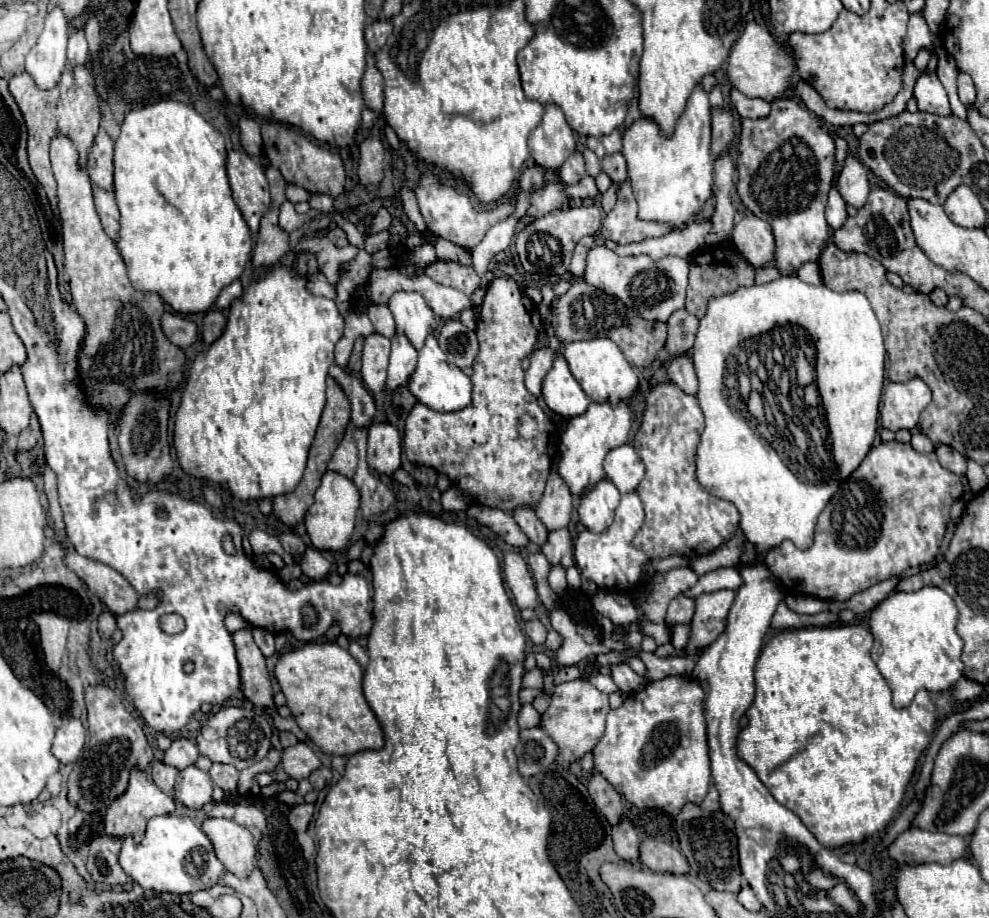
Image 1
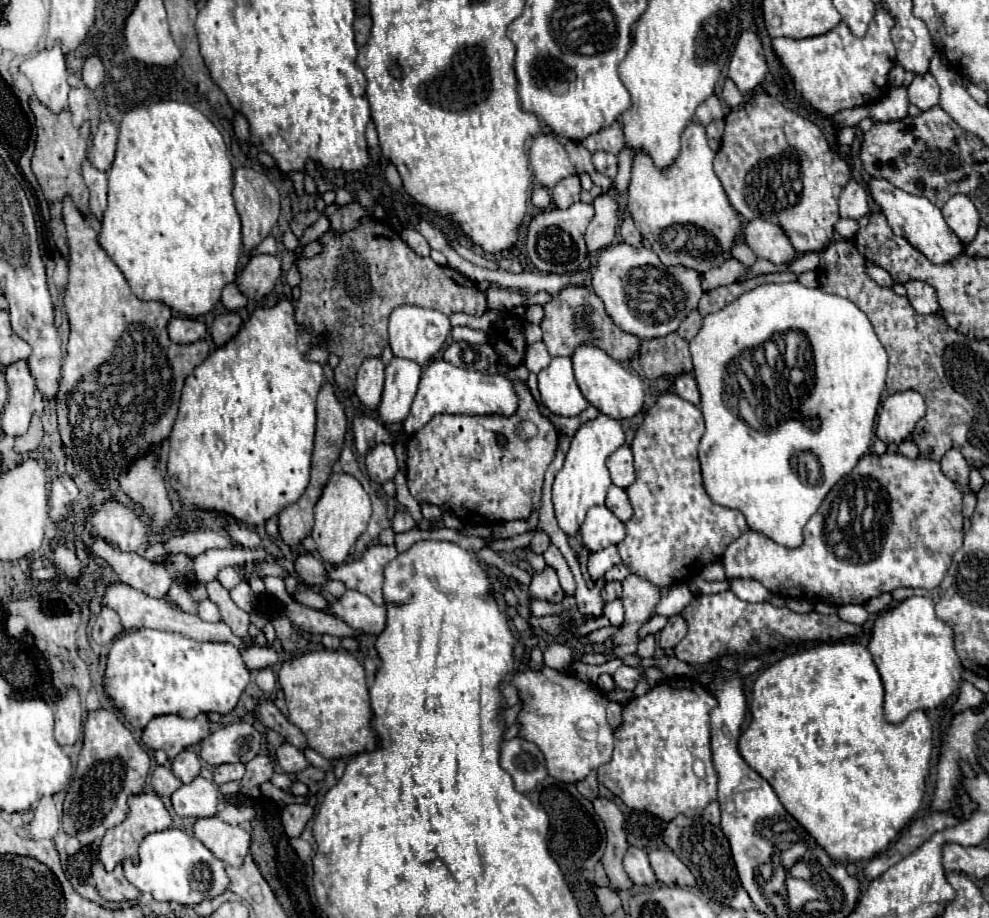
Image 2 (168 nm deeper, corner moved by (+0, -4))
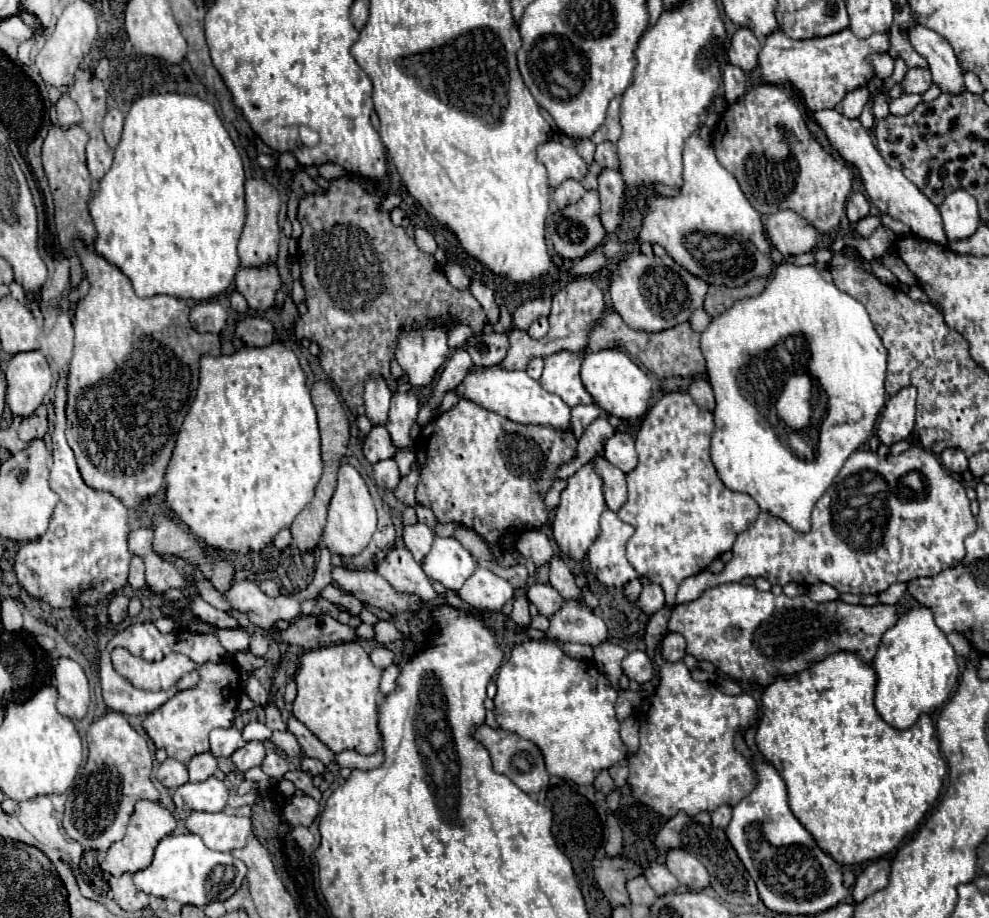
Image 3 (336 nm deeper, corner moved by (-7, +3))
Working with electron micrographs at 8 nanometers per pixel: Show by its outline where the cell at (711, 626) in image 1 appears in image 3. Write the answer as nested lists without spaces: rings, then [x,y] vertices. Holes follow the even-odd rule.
[[[722,583],[706,589],[696,601],[676,605],[668,619],[668,631],[680,633],[688,643],[688,653],[698,661],[710,661],[726,675],[770,685],[778,677],[794,677],[812,663],[840,651],[856,653],[864,663],[872,663],[882,635],[894,627],[900,605],[848,605],[840,599],[814,603],[808,595],[786,597],[758,591],[754,585]]]

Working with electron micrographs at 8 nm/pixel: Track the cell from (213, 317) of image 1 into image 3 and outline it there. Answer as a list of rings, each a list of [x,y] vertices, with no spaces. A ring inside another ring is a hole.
[[[246,317],[244,321],[240,321],[236,327],[236,335],[252,347],[266,347],[276,341],[274,325],[260,317]]]

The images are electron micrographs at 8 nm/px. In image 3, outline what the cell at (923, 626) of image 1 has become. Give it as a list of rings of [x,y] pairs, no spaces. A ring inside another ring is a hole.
[[[918,607],[908,611],[898,619],[898,623],[888,629],[882,635],[882,643],[878,647],[878,653],[872,661],[872,667],[876,671],[876,711],[880,717],[896,727],[896,729],[910,729],[922,713],[932,715],[938,707],[946,703],[950,697],[956,681],[958,681],[958,663],[956,663],[956,653],[952,645],[946,639],[946,633],[934,623],[932,611],[928,607]]]

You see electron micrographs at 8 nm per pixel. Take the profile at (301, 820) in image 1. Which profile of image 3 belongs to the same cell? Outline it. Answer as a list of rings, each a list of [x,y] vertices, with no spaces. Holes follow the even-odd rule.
[[[290,797],[284,807],[284,819],[292,825],[310,827],[318,813],[320,807],[312,797]]]

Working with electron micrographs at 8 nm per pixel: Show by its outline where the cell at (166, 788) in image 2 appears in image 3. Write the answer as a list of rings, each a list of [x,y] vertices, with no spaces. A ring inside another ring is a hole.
[[[166,759],[158,771],[156,771],[158,781],[168,787],[168,789],[176,789],[180,785],[184,785],[188,781],[188,769],[184,763],[176,761],[176,759]]]

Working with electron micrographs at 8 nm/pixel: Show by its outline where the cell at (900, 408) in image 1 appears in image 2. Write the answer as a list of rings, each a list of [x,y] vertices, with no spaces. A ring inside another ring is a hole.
[[[915,390],[889,394],[879,408],[877,436],[887,444],[891,442],[899,444],[925,416],[925,410],[927,410],[925,398]]]

